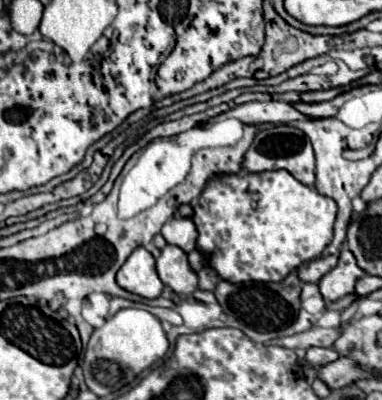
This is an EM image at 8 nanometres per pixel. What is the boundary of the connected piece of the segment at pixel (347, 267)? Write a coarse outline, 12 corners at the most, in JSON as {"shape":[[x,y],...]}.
{"shape":[[342,249],[338,265],[320,279],[324,299],[354,293],[364,271],[352,251]]}

